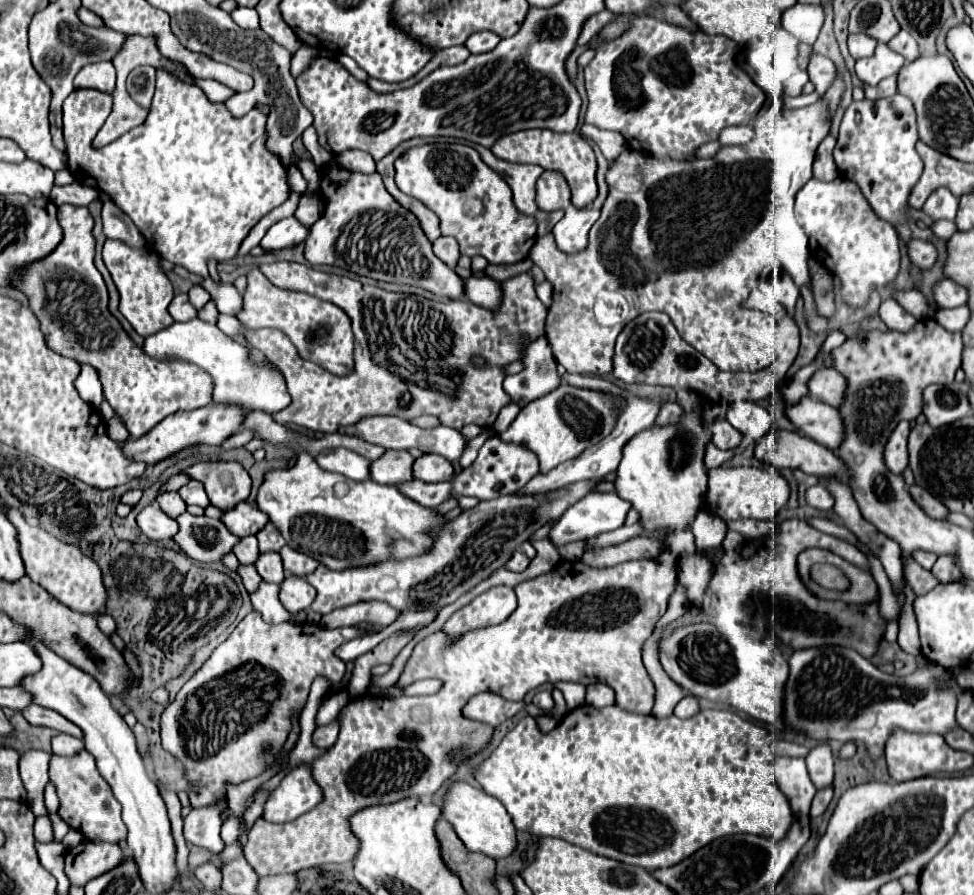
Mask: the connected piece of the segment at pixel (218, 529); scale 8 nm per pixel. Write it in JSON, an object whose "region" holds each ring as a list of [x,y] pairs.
{"region":[[[181,513],[177,519],[179,531],[173,535],[173,541],[195,561],[211,563],[219,561],[225,553],[229,553],[239,537],[225,529],[219,519],[195,517],[191,513]]]}

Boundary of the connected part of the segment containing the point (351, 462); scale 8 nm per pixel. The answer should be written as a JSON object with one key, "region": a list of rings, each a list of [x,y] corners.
{"region":[[[345,449],[321,451],[321,455],[317,455],[315,461],[321,469],[341,473],[353,481],[367,481],[369,479],[369,463],[371,461],[363,459],[361,455],[357,455],[353,451],[345,451]]]}

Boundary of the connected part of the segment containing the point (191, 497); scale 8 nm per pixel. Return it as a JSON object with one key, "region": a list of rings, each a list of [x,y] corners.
{"region":[[[187,481],[179,489],[179,495],[187,505],[199,505],[199,507],[209,505],[209,499],[207,499],[207,493],[203,489],[203,483],[199,483],[199,481]]]}

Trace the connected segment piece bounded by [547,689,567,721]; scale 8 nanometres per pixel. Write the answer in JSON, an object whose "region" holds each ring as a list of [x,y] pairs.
{"region":[[[553,689],[553,699],[555,699],[555,707],[553,707],[553,711],[547,717],[555,719],[555,721],[561,721],[561,717],[567,713],[567,705],[565,705],[565,699],[563,699],[561,691]]]}

